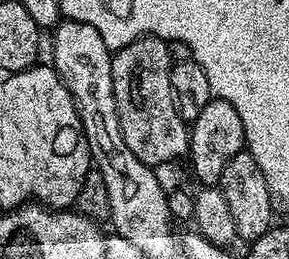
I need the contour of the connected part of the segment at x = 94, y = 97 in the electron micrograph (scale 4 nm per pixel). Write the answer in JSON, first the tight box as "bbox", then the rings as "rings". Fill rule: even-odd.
{"bbox":[51,18,178,238],"rings":[[[67,18],[59,21],[52,36],[51,67],[62,78],[66,90],[70,90],[74,106],[84,127],[84,137],[88,143],[88,155],[95,171],[102,174],[106,190],[146,190],[146,206],[150,206],[150,222],[166,222],[166,238],[178,238],[174,231],[174,214],[168,209],[169,193],[158,186],[155,171],[142,163],[126,146],[122,138],[122,126],[116,113],[114,98],[114,78],[112,77],[113,49],[102,42],[102,34],[86,22]]]}

